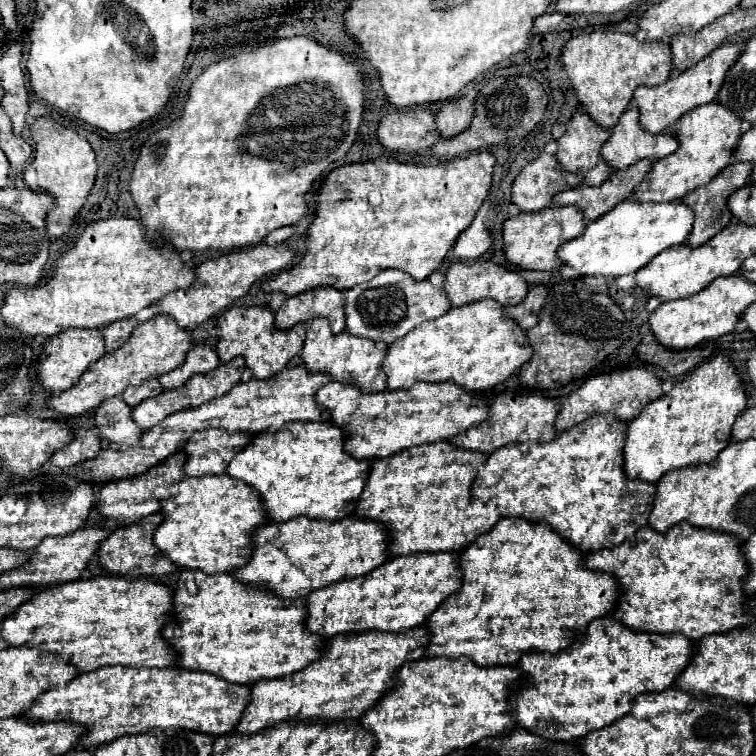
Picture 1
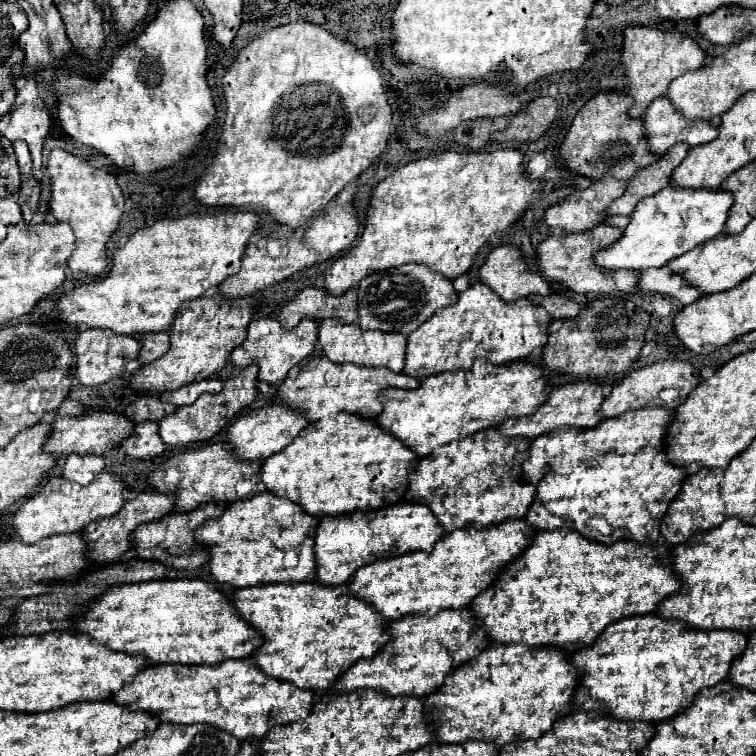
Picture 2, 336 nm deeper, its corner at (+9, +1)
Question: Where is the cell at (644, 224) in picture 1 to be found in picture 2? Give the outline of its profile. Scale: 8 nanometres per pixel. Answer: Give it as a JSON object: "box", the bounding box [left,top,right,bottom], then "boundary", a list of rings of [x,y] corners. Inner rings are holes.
{"box":[596,187,734,271],"boundary":[[[666,187],[652,197],[638,203],[632,221],[620,241],[596,253],[596,263],[606,269],[644,271],[650,267],[664,267],[674,257],[680,257],[700,243],[706,243],[724,231],[728,211],[734,197],[724,189],[682,189]]]}

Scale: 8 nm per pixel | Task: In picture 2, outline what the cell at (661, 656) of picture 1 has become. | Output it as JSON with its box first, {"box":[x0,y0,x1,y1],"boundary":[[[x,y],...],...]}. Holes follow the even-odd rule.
{"box":[572,615,748,721],"boundary":[[[636,615],[628,619],[620,619],[598,637],[592,647],[582,649],[572,655],[572,663],[582,671],[580,687],[574,693],[572,711],[598,711],[610,715],[620,721],[666,721],[676,717],[676,713],[688,709],[694,697],[704,687],[712,687],[724,681],[730,673],[730,665],[740,653],[744,653],[744,645],[748,643],[748,635],[736,631],[712,631],[704,633],[698,629],[688,629],[688,625],[680,625],[678,621],[660,621],[656,615]]]}

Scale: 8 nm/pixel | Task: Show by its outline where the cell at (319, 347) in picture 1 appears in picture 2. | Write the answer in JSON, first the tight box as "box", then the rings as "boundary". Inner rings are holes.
{"box":[320,319,406,371],"boundary":[[[324,319],[320,321],[320,345],[324,347],[324,355],[334,363],[356,363],[364,367],[388,367],[392,371],[404,369],[406,357],[406,335],[402,333],[380,333],[360,329],[356,323],[342,323],[340,319]]]}

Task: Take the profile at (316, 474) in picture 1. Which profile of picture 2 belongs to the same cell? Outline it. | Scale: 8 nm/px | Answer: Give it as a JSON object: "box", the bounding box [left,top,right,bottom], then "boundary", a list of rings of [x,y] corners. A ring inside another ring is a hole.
{"box":[260,413,420,517],"boundary":[[[338,413],[328,419],[310,423],[304,433],[292,441],[284,451],[264,459],[260,479],[278,497],[286,497],[298,503],[312,517],[336,517],[352,511],[374,511],[382,505],[400,503],[404,499],[404,489],[408,489],[408,475],[416,469],[420,457],[404,447],[402,441],[392,437],[388,431],[378,427],[376,419],[356,417],[356,413]]]}

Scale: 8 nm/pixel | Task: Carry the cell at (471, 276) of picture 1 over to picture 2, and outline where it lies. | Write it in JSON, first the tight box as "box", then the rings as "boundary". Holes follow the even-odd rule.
{"box":[480,245,550,301],"boundary":[[[504,245],[494,249],[480,269],[480,281],[492,287],[504,301],[516,301],[528,295],[550,295],[550,283],[530,269],[520,249]]]}

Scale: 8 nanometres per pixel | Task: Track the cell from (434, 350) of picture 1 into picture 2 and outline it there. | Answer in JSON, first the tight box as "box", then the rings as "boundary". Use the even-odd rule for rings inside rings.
{"box":[404,283,552,377],"boundary":[[[474,283],[468,291],[458,293],[458,303],[452,307],[438,309],[420,329],[408,335],[408,347],[406,347],[406,367],[404,373],[410,377],[430,377],[444,371],[458,371],[458,369],[470,369],[474,359],[486,359],[494,365],[504,365],[516,359],[528,357],[534,349],[544,347],[548,341],[548,325],[552,317],[542,305],[516,305],[502,301],[488,285]]]}

